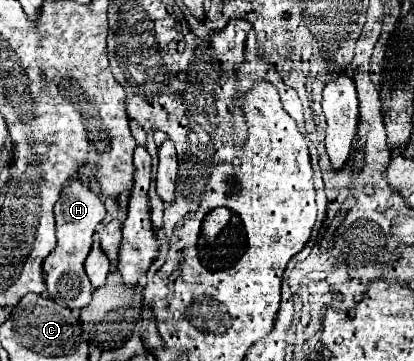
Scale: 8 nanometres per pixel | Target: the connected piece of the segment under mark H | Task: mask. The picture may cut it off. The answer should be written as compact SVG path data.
M78 181L66 185L62 189L58 203L54 205L54 217L56 217L56 249L44 259L44 283L50 299L54 299L58 305L64 305L68 309L82 309L90 303L92 297L92 285L84 273L84 259L88 257L88 251L94 243L94 229L104 219L106 209L100 199L100 195L92 193L88 185L82 185Z

